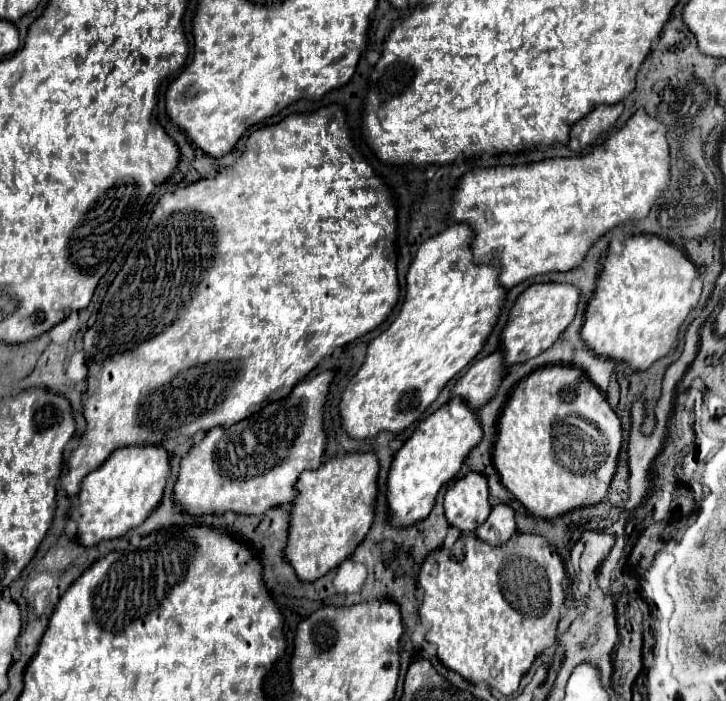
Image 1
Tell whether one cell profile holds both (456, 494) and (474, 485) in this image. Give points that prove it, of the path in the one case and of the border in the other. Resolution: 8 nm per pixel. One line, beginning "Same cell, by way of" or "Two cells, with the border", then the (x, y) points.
Same cell, by way of (458, 488)

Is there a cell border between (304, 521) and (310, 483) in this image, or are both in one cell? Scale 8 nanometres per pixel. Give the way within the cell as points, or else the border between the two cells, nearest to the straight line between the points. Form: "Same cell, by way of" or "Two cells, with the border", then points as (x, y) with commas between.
Same cell, by way of (304, 501)

